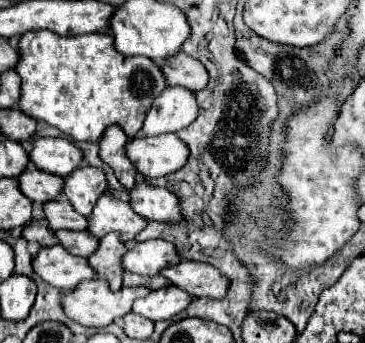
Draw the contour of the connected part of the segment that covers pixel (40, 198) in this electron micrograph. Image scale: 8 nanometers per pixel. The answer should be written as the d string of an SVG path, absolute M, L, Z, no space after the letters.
M41 169L35 171L25 171L19 175L19 185L21 191L37 203L47 203L53 199L61 197L61 185L65 185L65 179L53 173L45 173Z

